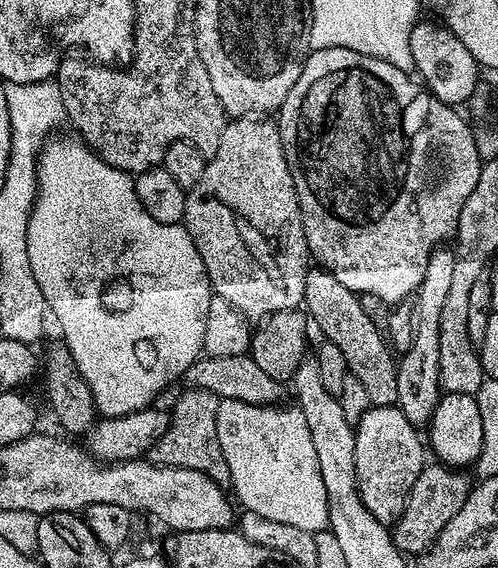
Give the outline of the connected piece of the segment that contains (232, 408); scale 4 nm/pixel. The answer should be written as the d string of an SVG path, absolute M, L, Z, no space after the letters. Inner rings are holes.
M219 399L216 409L216 437L220 437L220 449L230 474L232 495L245 510L260 513L271 521L284 521L284 525L296 525L305 531L324 531L329 528L328 493L324 489L324 477L320 477L320 465L312 437L308 433L308 421L296 405L267 405L249 403L239 399Z

